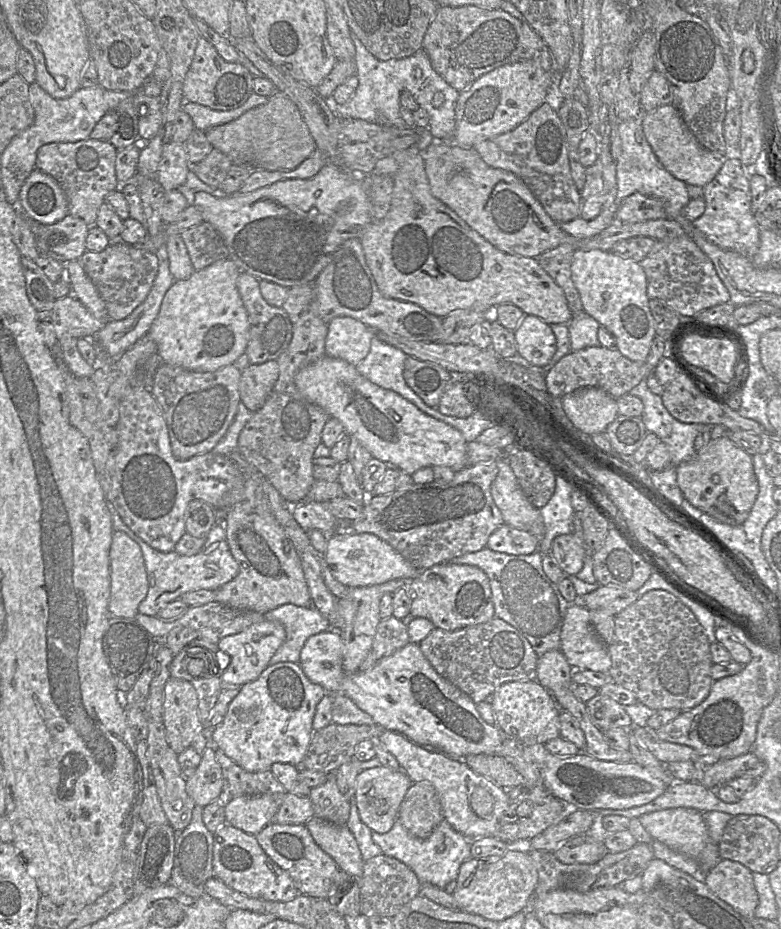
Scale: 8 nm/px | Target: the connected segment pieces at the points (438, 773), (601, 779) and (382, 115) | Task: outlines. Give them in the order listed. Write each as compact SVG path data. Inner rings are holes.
M385 730L379 739L413 783L428 781L434 786L439 795L444 819L454 830L469 840L484 836L498 838L500 820L511 803L506 789L474 772L462 759L449 757L440 751L428 751L398 732ZM477 786L486 788L493 796L494 807L489 819L479 817L470 806L470 795Z
M544 744L524 745L524 757L538 767L545 789L572 809L629 809L653 801L668 788L663 781L634 761L602 761L586 752L560 757L551 754Z
M351 32L355 46L354 63L358 86L353 97L346 103L333 104L333 112L343 118L362 119L398 128L407 125L400 116L400 94L408 91L429 116L427 128L419 129L416 148L425 151L434 141L451 141L455 125L455 107L460 92L450 86L433 68L429 57L422 49L413 55L400 59L378 60L366 50L361 41Z

